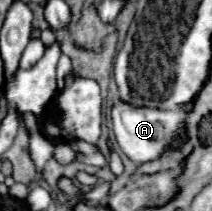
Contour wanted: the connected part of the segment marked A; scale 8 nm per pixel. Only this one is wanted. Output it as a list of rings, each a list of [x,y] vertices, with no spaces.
[[[117,100],[111,108],[111,120],[113,120],[113,132],[117,138],[117,144],[125,156],[129,156],[135,164],[143,164],[149,160],[155,160],[161,156],[167,144],[175,142],[177,134],[181,136],[183,130],[183,112],[173,110],[153,110],[145,106],[129,106],[127,102]]]

